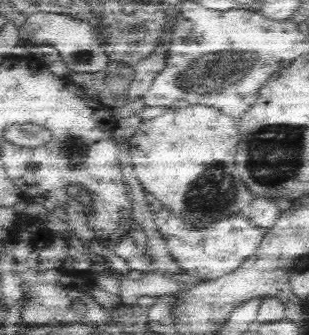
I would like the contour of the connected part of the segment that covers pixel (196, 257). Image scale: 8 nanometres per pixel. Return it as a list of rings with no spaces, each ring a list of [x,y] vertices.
[[[163,208],[155,216],[155,222],[158,231],[167,241],[171,254],[179,264],[188,270],[188,274],[209,280],[219,278],[223,274],[235,270],[260,245],[266,233],[265,230],[253,227],[243,216],[247,215],[237,215],[237,218],[233,218],[231,222],[223,220],[223,222],[199,229],[181,223],[175,215],[165,212],[165,208]]]

